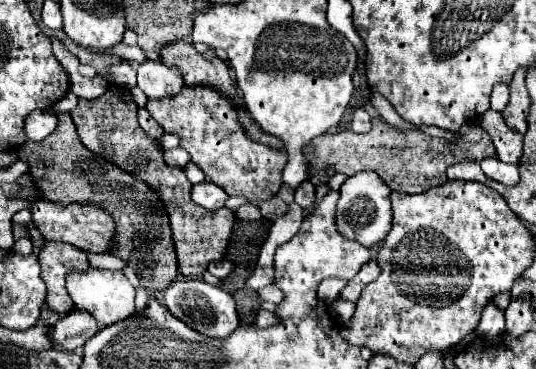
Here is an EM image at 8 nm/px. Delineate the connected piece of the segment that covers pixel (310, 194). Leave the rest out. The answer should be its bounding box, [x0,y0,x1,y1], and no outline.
[296,181,314,207]

